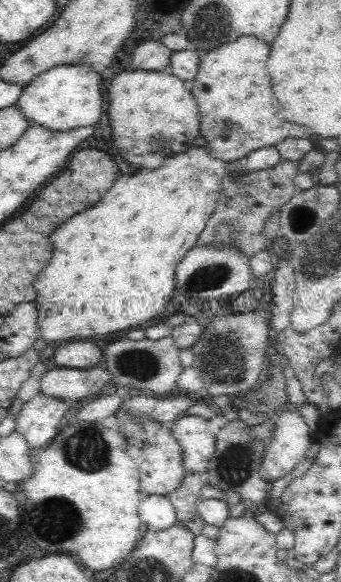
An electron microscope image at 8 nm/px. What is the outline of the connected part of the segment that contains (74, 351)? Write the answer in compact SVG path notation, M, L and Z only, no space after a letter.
M76 339L62 344L54 356L57 367L90 369L100 363L100 357L103 357L103 349L94 345L92 341Z

